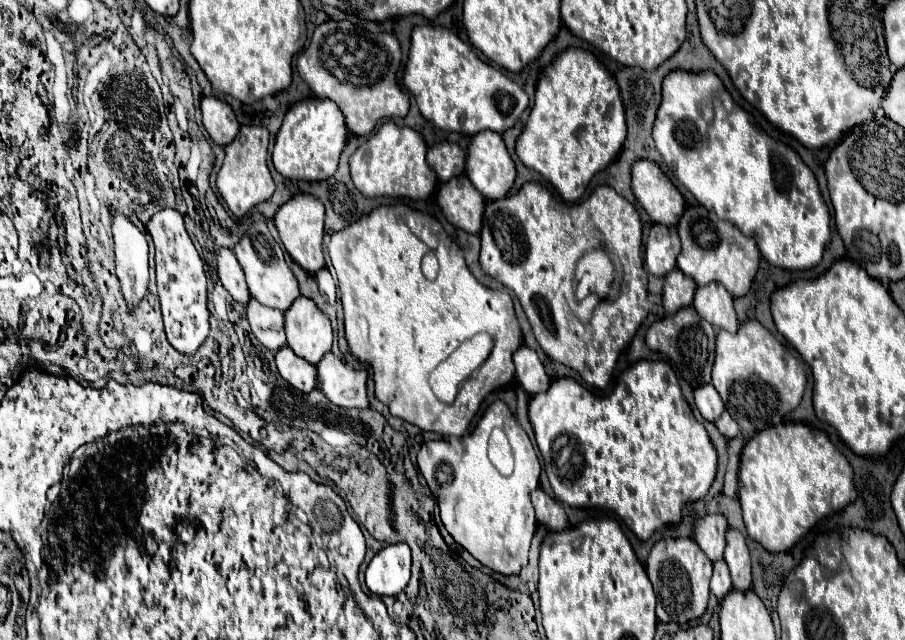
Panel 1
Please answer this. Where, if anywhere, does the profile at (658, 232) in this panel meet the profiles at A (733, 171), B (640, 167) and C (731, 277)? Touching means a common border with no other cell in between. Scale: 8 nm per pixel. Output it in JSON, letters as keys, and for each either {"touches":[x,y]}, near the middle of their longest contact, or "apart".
{"A":"apart","B":{"touches":[665,224]},"C":{"touches":[680,245]}}

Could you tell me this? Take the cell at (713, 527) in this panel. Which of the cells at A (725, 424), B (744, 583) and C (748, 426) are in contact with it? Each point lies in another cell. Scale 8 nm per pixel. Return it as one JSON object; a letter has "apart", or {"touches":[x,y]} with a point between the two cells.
{"A":"apart","B":{"touches":[725,543]},"C":"apart"}

